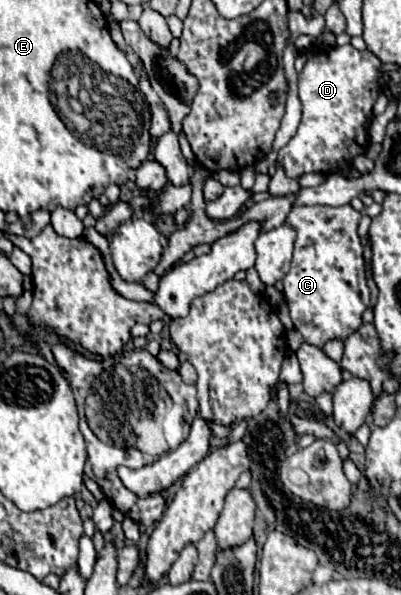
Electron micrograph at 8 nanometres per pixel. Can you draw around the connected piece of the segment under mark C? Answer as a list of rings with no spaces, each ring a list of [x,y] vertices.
[[[350,204],[332,208],[332,206],[294,206],[286,216],[286,224],[296,230],[292,268],[284,276],[284,298],[290,308],[290,318],[294,328],[304,336],[312,346],[322,348],[328,340],[346,340],[352,332],[362,326],[362,314],[370,306],[370,288],[364,276],[364,258],[362,258],[362,240],[358,236],[358,222],[362,214],[356,212]]]

